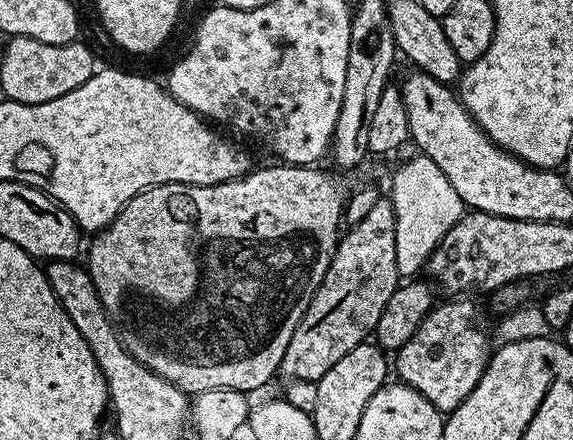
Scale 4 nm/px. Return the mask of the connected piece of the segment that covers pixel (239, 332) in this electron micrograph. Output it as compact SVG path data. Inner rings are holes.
M275 162L272 168L259 168L247 173L245 176L239 177L237 180L226 180L224 184L154 184L152 188L146 188L143 192L137 193L128 204L122 208L117 214L117 218L113 218L113 222L108 224L102 232L96 232L90 237L91 245L86 245L85 256L87 252L87 260L85 259L85 267L91 276L91 281L101 302L103 309L107 311L107 315L111 318L111 323L115 325L121 342L129 350L129 354L133 354L133 358L141 366L145 366L149 370L153 370L153 374L157 374L161 378L165 378L173 386L177 386L182 392L188 394L198 394L208 392L209 390L217 390L224 388L225 390L237 390L238 392L246 392L254 394L258 388L263 388L270 382L274 376L277 376L281 362L285 358L285 350L289 346L289 338L293 338L293 330L297 330L297 326L301 322L301 318L305 314L305 310L309 306L309 302L313 298L313 294L317 294L317 290L321 286L321 282L325 278L325 274L329 270L329 262L333 258L335 248L339 244L341 235L341 221L343 219L343 210L347 207L347 200L351 197L352 192L356 188L372 183L375 168L371 162L364 163L362 166L348 171L347 173L330 170L331 172L322 172L322 167L319 166L296 166L294 164L285 164Z

